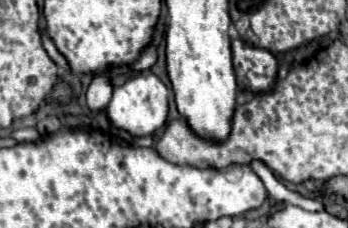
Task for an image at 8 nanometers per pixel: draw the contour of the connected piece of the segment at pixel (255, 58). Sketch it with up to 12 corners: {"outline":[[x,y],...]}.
{"outline":[[237,37],[231,53],[239,89],[269,93],[279,63]]}

